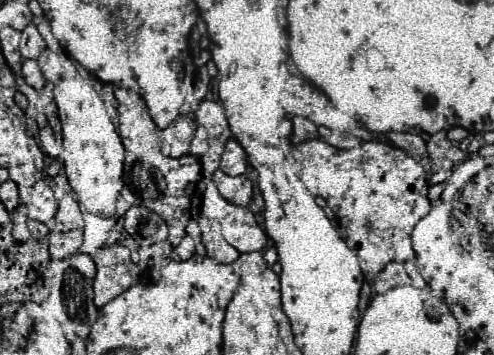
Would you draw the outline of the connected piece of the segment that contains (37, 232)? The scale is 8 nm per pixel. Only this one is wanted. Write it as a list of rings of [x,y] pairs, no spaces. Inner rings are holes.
[[[29,220],[29,232],[31,232],[31,238],[35,238],[35,240],[45,240],[47,234],[49,234],[49,228],[47,228],[47,224],[43,224],[43,222]]]

